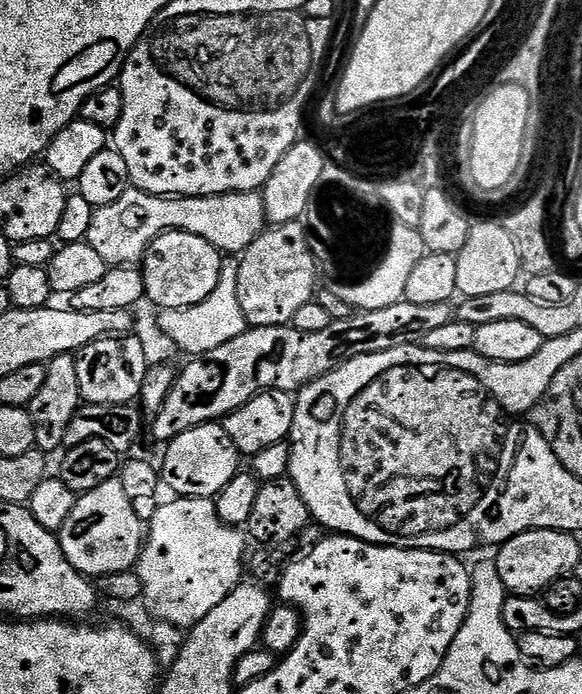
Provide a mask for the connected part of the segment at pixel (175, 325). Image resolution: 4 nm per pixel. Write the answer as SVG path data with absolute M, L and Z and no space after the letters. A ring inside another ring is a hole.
M228 258L221 263L218 286L214 286L214 294L202 302L189 308L165 308L160 315L160 332L176 348L189 352L195 358L210 350L218 350L218 346L226 346L226 342L234 342L238 334L249 327L248 320L238 302L238 266L239 259Z

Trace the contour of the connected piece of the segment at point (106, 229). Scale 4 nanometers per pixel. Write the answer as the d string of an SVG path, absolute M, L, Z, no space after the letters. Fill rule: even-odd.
M129 188L118 202L96 209L90 221L86 243L94 246L109 266L136 266L146 250L163 232L189 232L206 238L222 254L242 254L265 231L266 206L263 195L254 192L227 192L221 196L155 196L137 188Z

